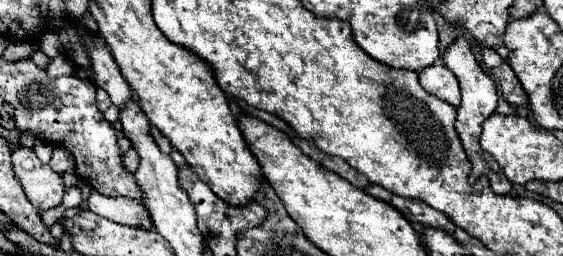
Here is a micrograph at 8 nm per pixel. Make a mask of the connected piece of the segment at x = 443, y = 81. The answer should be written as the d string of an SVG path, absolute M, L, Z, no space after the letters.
M431 65L427 69L421 71L419 75L421 85L435 97L443 97L447 103L451 105L459 105L461 103L461 95L459 95L459 83L455 79L455 75L445 67L445 65Z

